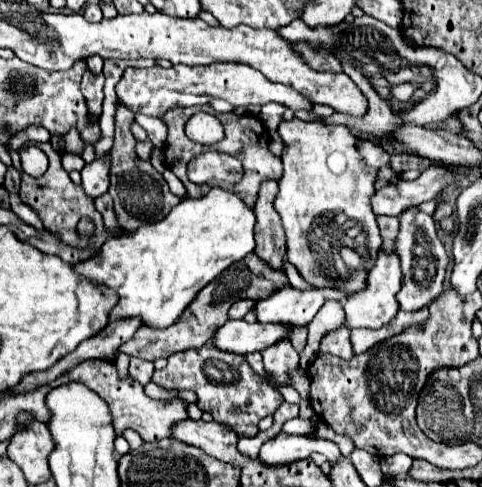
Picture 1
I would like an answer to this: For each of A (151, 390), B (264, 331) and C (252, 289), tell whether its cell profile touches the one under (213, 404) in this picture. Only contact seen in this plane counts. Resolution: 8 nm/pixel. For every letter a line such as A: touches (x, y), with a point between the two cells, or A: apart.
A: touches (164, 388)
B: touches (225, 350)
C: touches (188, 349)

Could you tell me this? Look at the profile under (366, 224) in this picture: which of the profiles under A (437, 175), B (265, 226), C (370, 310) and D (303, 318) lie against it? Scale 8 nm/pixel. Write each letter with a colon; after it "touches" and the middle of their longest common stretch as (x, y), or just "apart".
A: touches (371, 204)
B: touches (280, 220)
C: touches (363, 288)
D: touches (331, 287)

